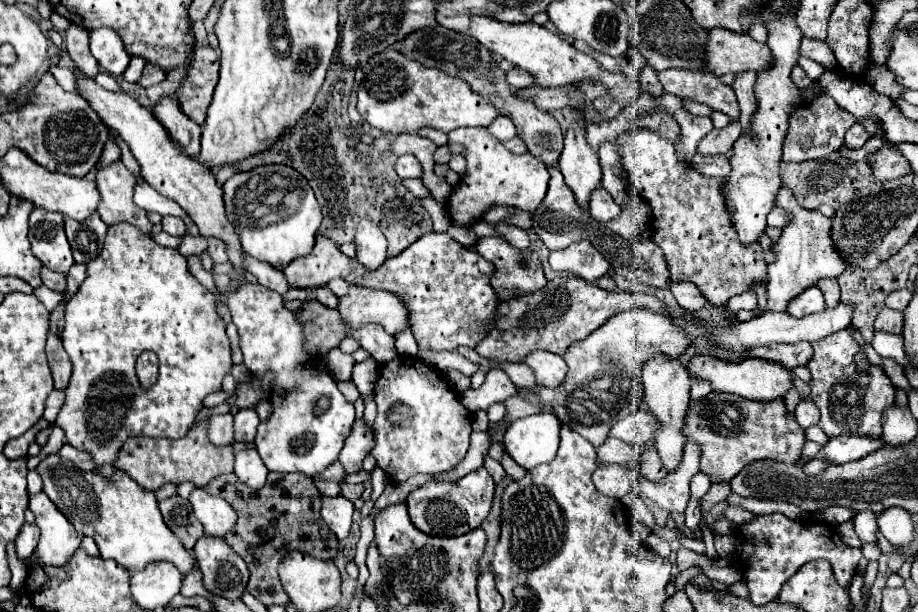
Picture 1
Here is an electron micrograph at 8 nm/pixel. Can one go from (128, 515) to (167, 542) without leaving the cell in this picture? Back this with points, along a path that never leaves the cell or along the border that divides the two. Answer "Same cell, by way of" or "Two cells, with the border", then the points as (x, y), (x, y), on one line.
Same cell, by way of (150, 527)

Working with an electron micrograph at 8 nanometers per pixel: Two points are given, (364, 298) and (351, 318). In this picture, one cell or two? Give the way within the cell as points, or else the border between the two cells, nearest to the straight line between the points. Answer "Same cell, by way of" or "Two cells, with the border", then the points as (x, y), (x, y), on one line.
Same cell, by way of (356, 308)

